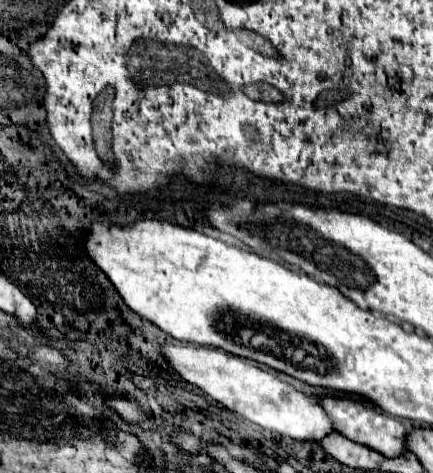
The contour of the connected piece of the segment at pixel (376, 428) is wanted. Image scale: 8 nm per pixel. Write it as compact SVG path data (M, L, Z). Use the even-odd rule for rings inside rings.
M315 397L315 401L321 405L321 409L331 417L331 421L337 425L337 431L355 441L355 443L361 443L361 445L367 445L371 447L373 451L385 455L385 457L395 457L399 453L405 451L403 447L403 437L409 429L409 425L403 425L403 421L395 419L395 417L389 417L389 415L383 415L379 409L371 407L367 401L363 399L345 399L345 397Z

